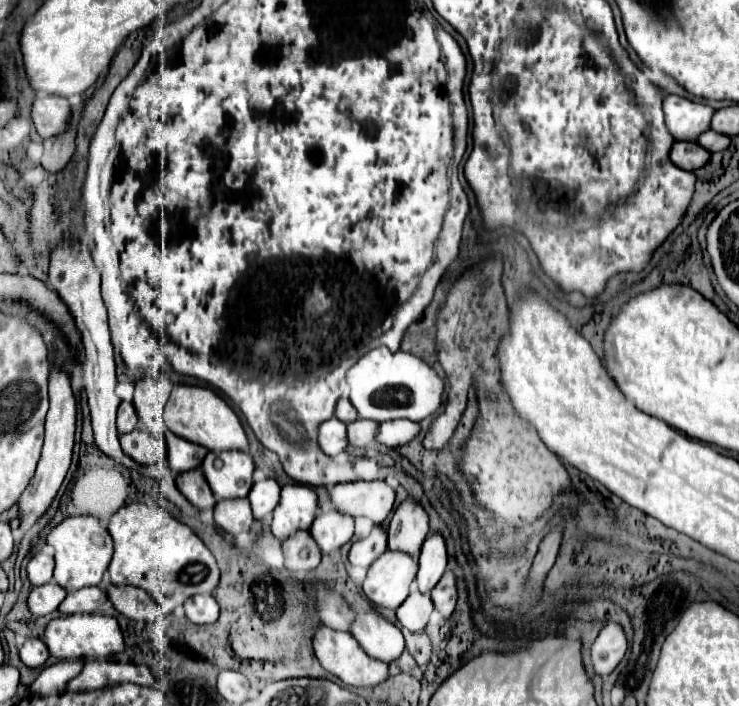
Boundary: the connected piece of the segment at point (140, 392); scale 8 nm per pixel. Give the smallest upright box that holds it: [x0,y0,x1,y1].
[133,374,171,436]

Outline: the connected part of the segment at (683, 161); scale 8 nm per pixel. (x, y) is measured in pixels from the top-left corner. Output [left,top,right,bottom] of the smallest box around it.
[671,142,711,170]

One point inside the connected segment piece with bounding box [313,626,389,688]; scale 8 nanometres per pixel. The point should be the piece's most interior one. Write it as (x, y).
(339, 653)

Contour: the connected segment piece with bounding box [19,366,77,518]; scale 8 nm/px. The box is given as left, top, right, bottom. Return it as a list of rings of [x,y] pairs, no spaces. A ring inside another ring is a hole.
[[[55,366],[49,372],[49,412],[47,412],[47,420],[45,420],[45,444],[43,444],[43,454],[37,466],[37,472],[33,476],[33,480],[29,482],[27,490],[23,492],[19,506],[21,506],[21,518],[27,514],[37,514],[41,516],[51,500],[55,498],[67,470],[71,464],[71,454],[73,454],[73,440],[75,440],[75,422],[77,422],[77,402],[73,396],[73,388],[71,388],[71,378],[69,372]]]

